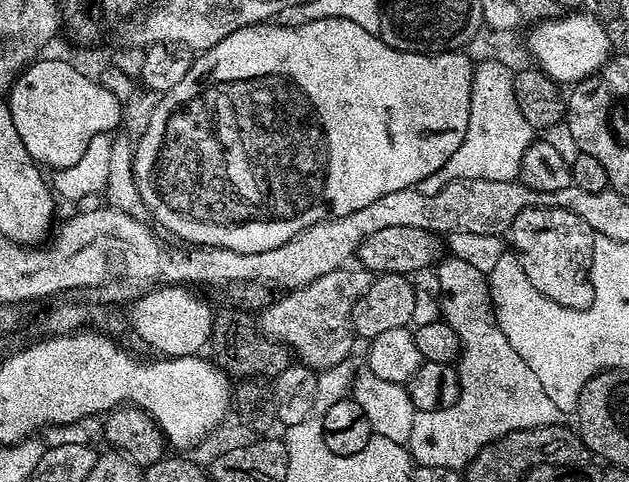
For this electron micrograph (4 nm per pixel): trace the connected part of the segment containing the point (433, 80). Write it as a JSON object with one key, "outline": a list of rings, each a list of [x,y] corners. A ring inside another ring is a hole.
{"outline":[[[327,18],[326,20],[314,20],[313,22],[301,22],[291,24],[292,26],[272,26],[276,24],[261,24],[259,26],[247,26],[238,32],[230,32],[226,40],[214,44],[214,48],[203,51],[193,61],[192,67],[174,84],[174,88],[163,91],[156,102],[156,107],[152,110],[152,115],[148,118],[148,127],[144,130],[144,135],[140,139],[135,139],[134,162],[132,168],[133,184],[138,191],[138,202],[145,206],[152,213],[152,218],[164,230],[169,230],[176,238],[181,238],[181,243],[194,246],[221,246],[231,250],[245,250],[246,252],[266,252],[270,248],[278,248],[286,244],[296,234],[301,234],[306,228],[318,224],[327,218],[337,218],[346,216],[346,212],[354,212],[357,208],[362,208],[365,204],[370,204],[378,200],[378,196],[386,196],[386,192],[398,192],[399,190],[411,190],[419,187],[425,178],[435,178],[440,173],[440,169],[449,162],[458,152],[462,140],[466,140],[466,128],[470,124],[470,96],[472,95],[472,71],[474,62],[467,58],[467,53],[453,52],[450,54],[415,54],[414,52],[402,52],[390,48],[390,44],[383,42],[379,34],[366,32],[366,28],[354,24],[350,20],[341,18]]]}

